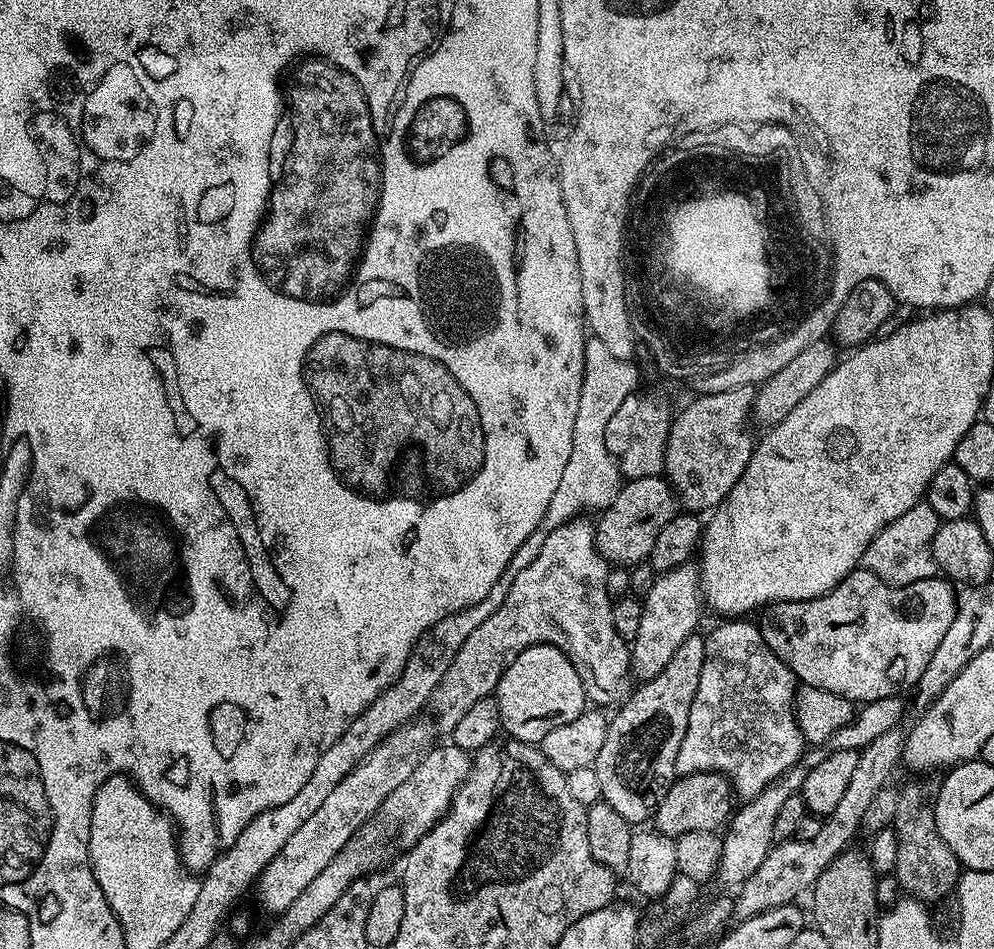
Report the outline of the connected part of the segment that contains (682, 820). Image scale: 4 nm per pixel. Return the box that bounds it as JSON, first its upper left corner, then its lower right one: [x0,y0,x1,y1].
[654,772,734,837]

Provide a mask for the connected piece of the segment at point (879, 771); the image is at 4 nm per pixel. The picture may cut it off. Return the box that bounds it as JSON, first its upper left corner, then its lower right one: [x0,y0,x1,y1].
[734,728,905,921]

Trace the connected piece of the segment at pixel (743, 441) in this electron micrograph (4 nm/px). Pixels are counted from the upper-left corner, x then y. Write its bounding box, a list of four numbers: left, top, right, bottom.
[663,388,756,514]

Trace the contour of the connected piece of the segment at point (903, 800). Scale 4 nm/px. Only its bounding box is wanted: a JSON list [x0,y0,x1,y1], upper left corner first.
[891,778,962,906]

